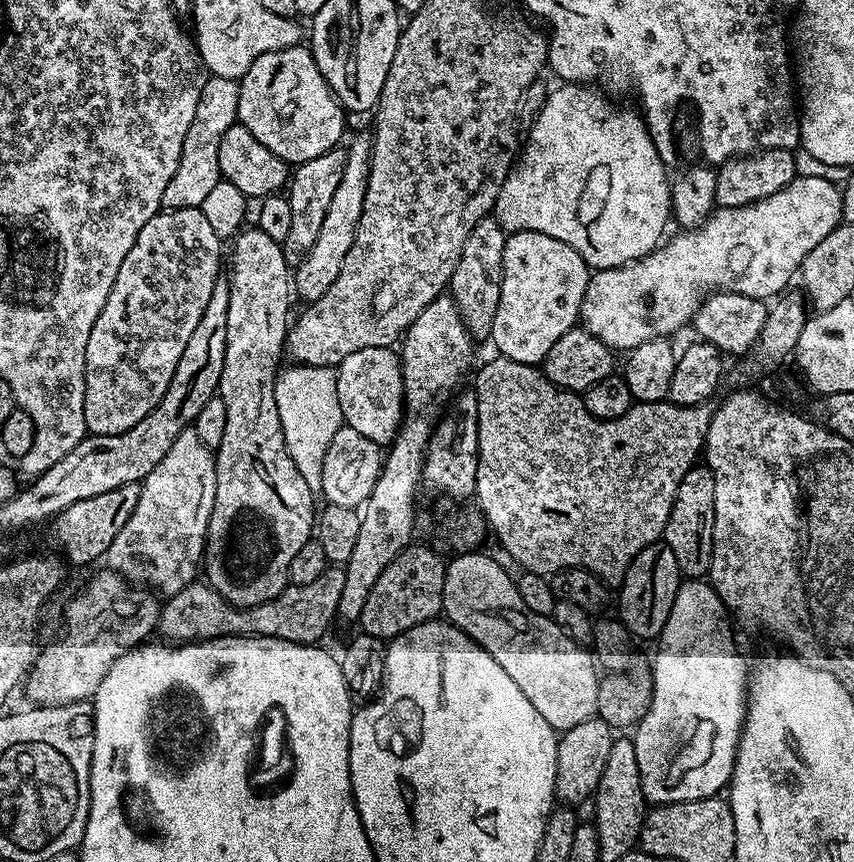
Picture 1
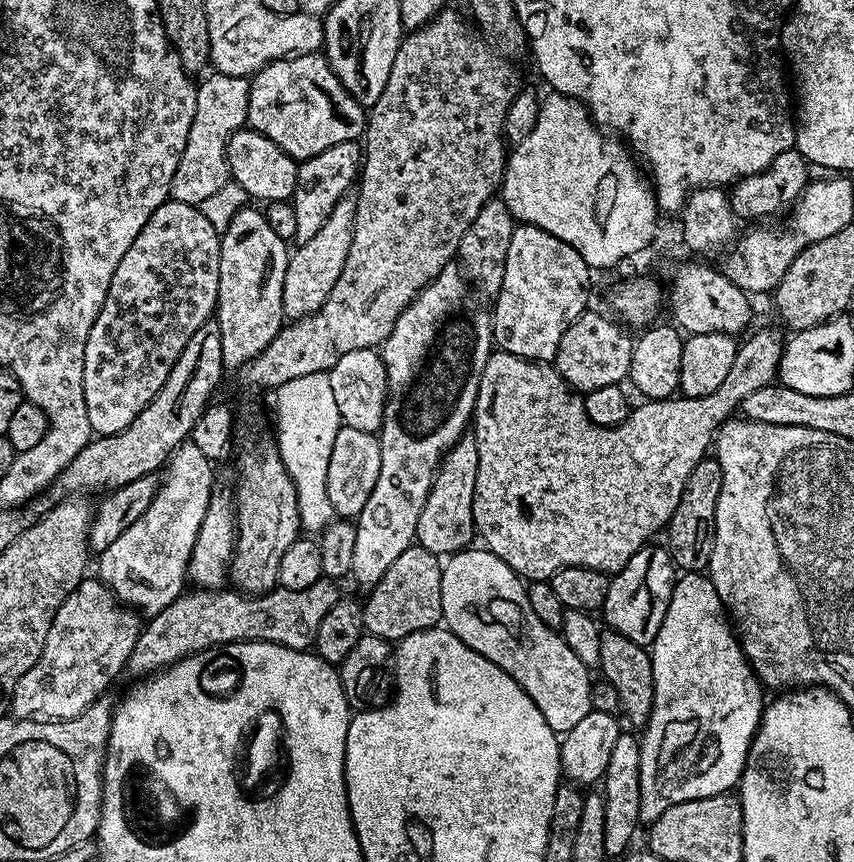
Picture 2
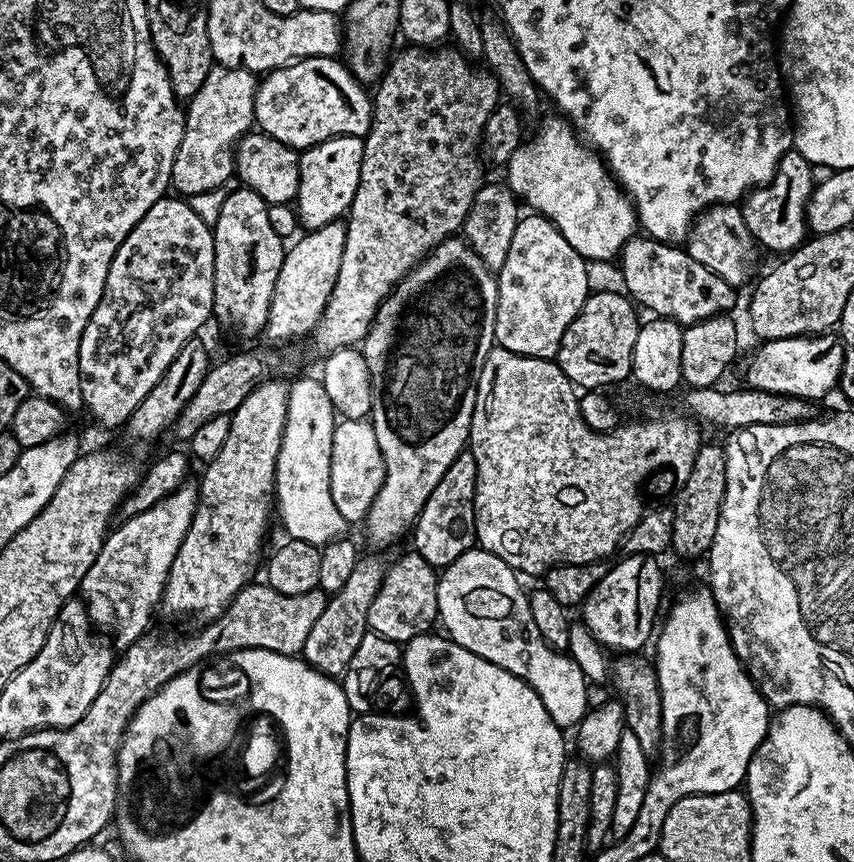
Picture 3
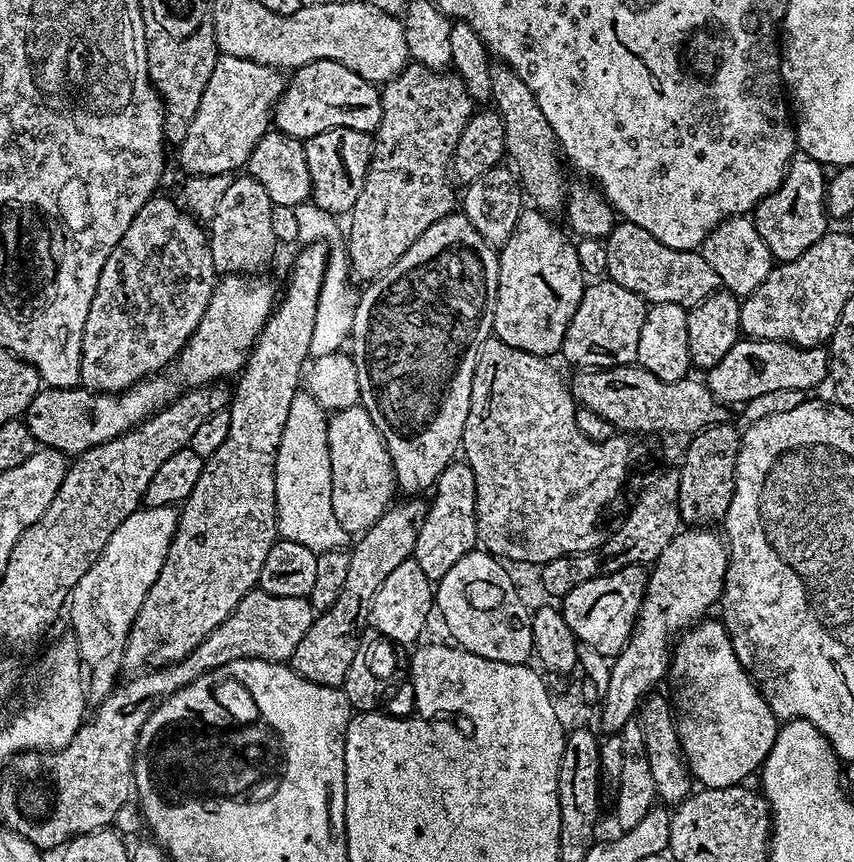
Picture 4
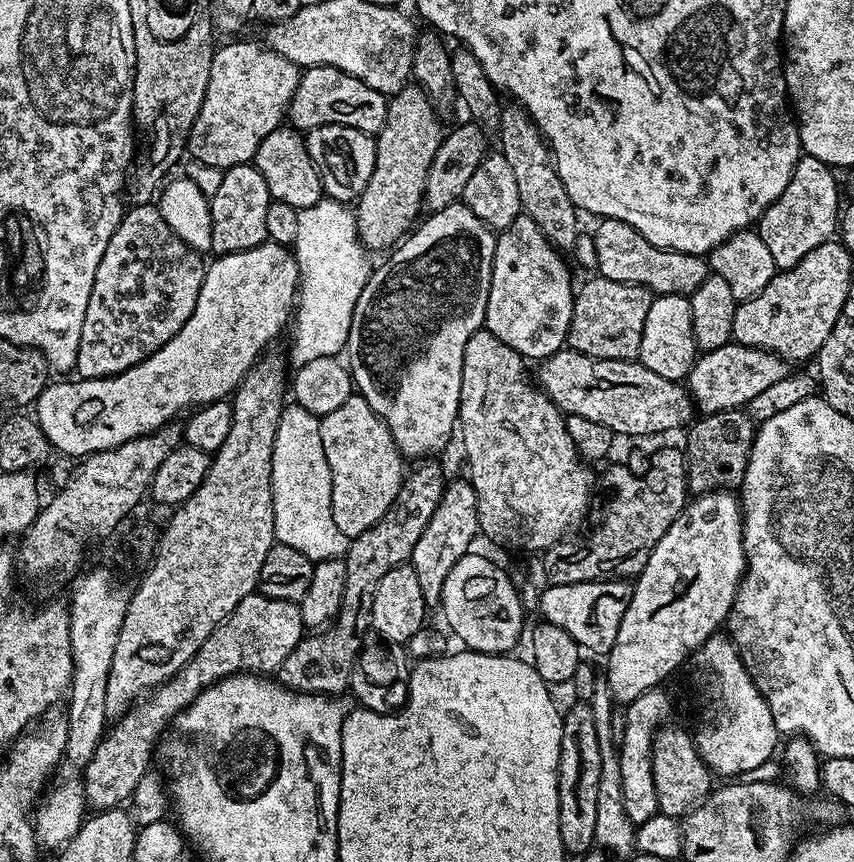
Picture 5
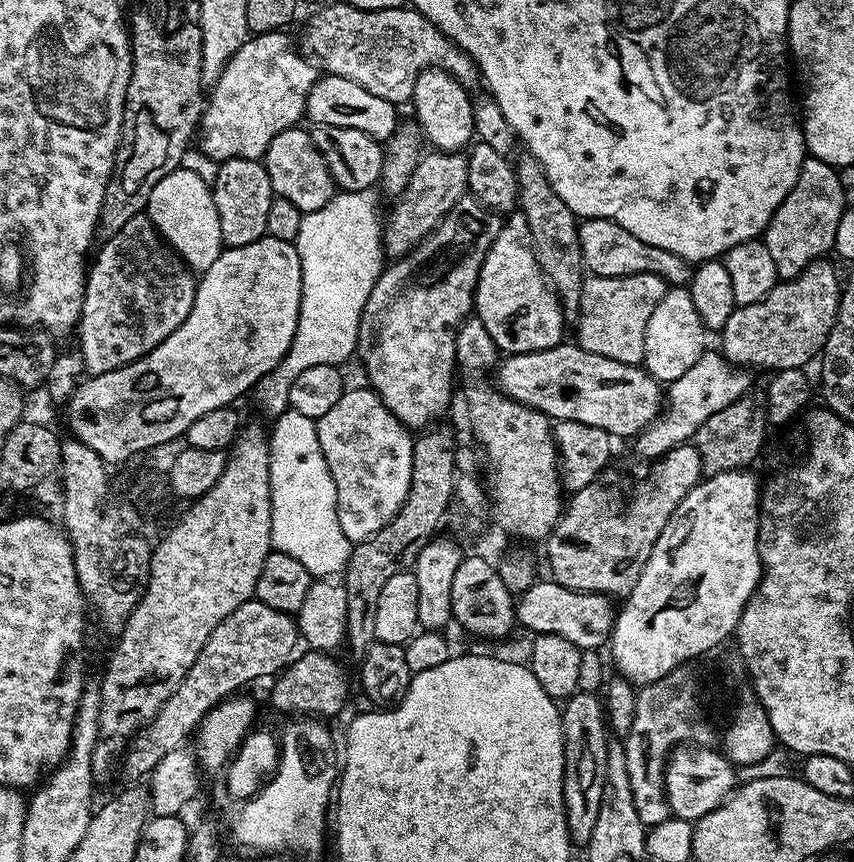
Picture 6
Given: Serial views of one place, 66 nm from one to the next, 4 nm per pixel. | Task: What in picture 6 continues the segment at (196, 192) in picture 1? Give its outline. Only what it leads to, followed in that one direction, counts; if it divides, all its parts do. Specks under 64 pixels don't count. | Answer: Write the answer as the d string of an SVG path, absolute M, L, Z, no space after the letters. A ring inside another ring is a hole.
M281 30L253 35L230 57L220 77L211 85L198 129L198 148L211 159L263 161L270 142L282 130L301 123L318 70L298 48L296 53L288 34Z

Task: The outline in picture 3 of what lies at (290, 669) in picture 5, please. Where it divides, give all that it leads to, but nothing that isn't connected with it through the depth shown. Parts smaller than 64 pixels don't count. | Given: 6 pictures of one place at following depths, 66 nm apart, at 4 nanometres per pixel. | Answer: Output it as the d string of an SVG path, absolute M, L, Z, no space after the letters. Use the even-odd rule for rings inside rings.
M361 555L350 573L350 579L346 581L346 586L328 596L326 610L322 610L318 622L314 622L304 643L302 658L311 668L333 678L343 677L350 666L350 658L354 658L354 650L365 643L367 636L364 635L369 635L370 602L374 602L382 586L385 571L386 560L382 557Z

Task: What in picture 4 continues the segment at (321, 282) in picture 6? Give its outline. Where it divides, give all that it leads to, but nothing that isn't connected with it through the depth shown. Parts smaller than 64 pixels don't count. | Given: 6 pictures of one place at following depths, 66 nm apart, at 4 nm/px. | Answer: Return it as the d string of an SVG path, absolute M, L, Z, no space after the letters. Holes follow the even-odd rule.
M304 201L294 208L297 215L297 225L299 232L299 241L301 243L325 243L330 249L328 253L328 262L326 274L323 276L322 292L319 295L318 311L315 314L314 332L311 334L311 348L309 353L313 357L322 354L330 354L339 351L347 338L351 335L352 320L352 290L350 288L351 265L348 262L348 256L343 246L344 232L335 220L335 215L324 211L316 204Z

